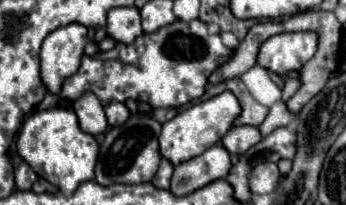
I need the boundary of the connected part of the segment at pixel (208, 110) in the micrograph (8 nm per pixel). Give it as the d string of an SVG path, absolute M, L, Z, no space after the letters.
M229 90L209 98L205 102L197 102L185 110L181 110L173 120L163 124L163 130L159 136L163 158L171 160L171 164L177 166L185 160L191 160L191 158L203 154L207 148L221 142L221 138L229 132L229 128L233 126L233 122L239 114L241 114L241 104L235 98L235 94Z

